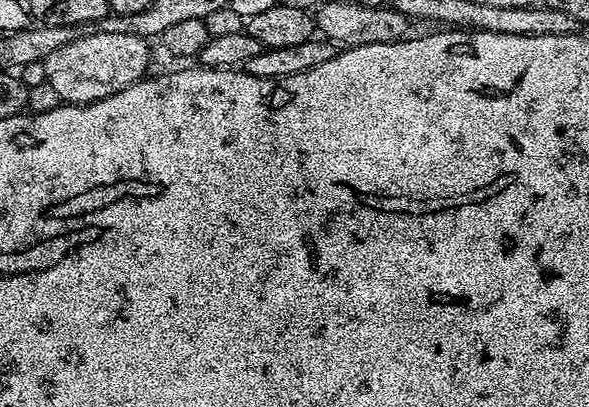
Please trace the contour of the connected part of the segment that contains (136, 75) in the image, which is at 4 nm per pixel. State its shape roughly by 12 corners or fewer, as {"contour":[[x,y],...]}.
{"contour":[[87,32],[44,59],[66,104],[147,77],[147,39]]}

